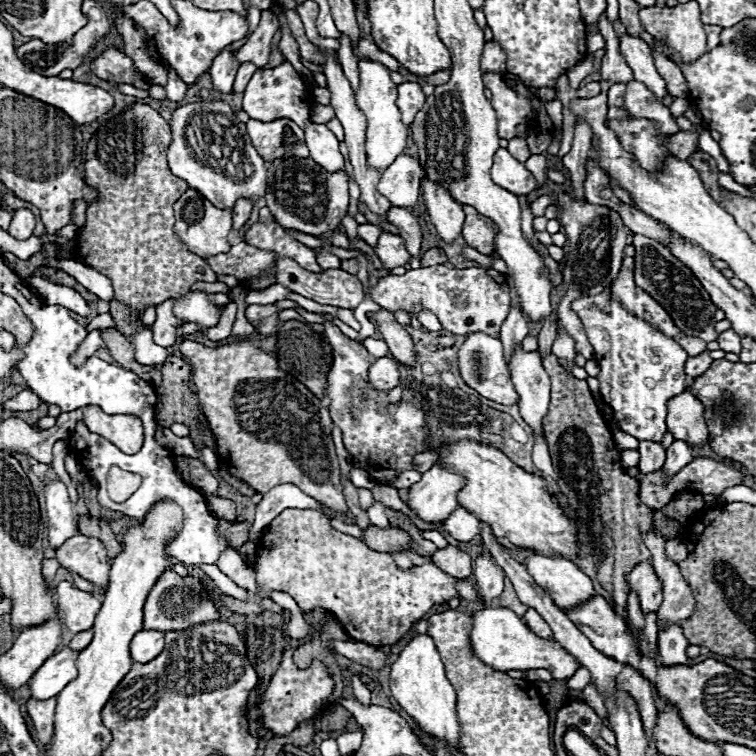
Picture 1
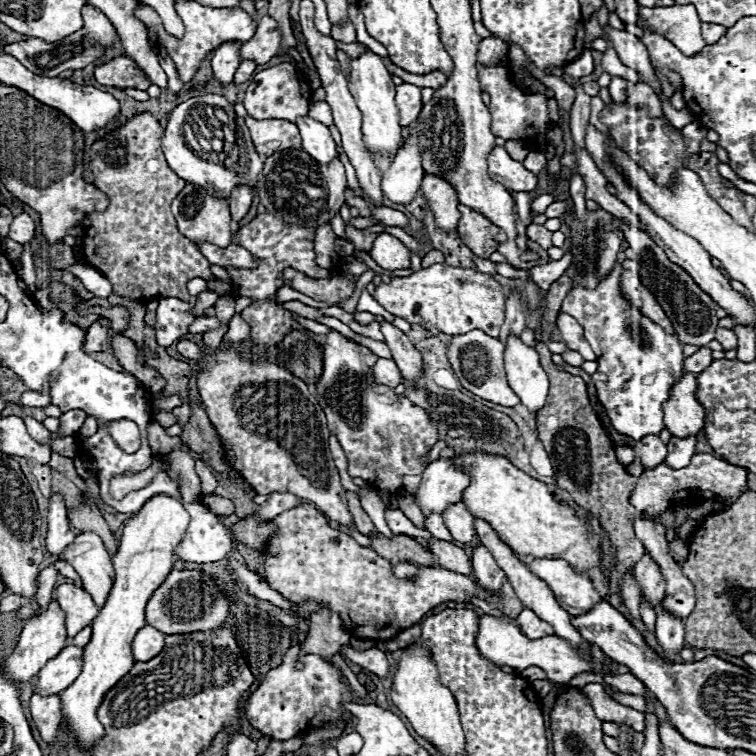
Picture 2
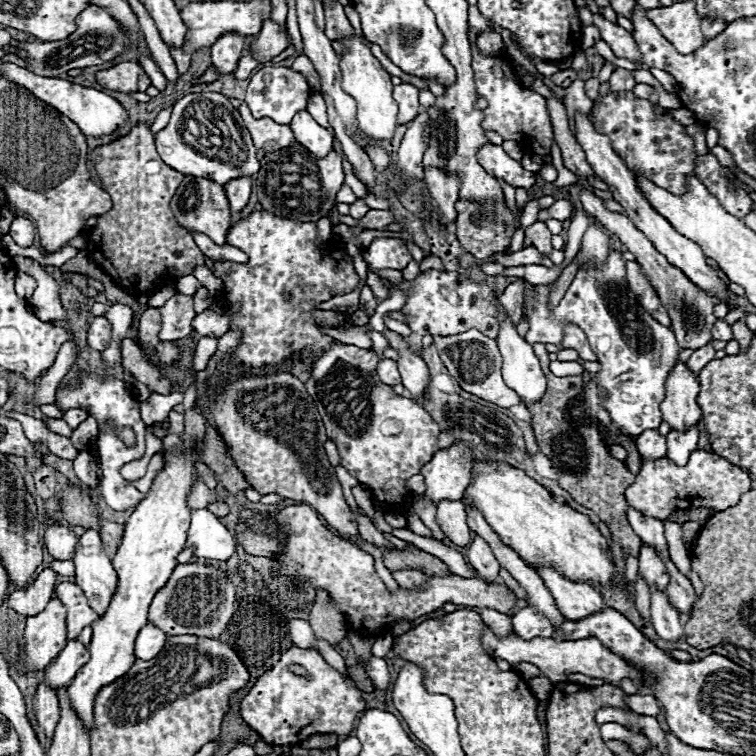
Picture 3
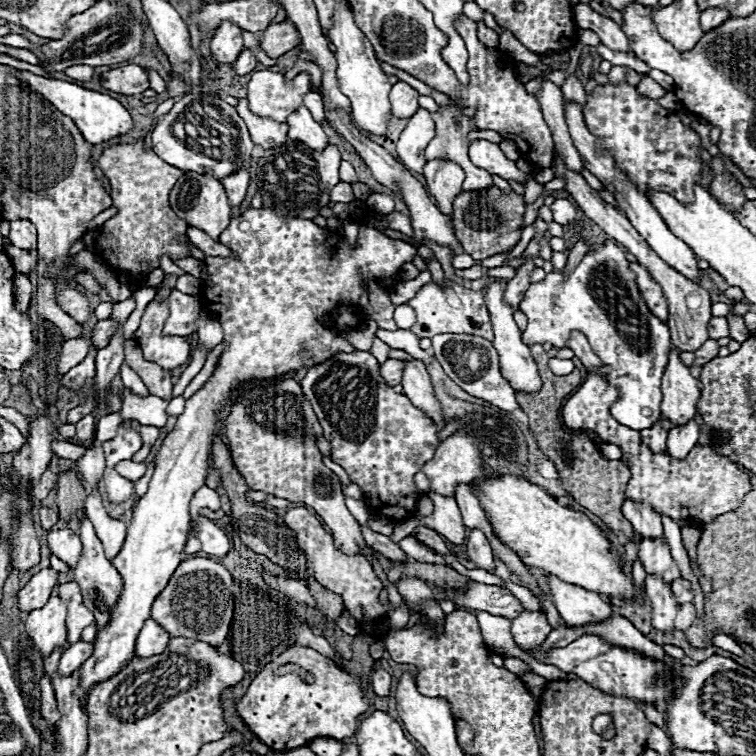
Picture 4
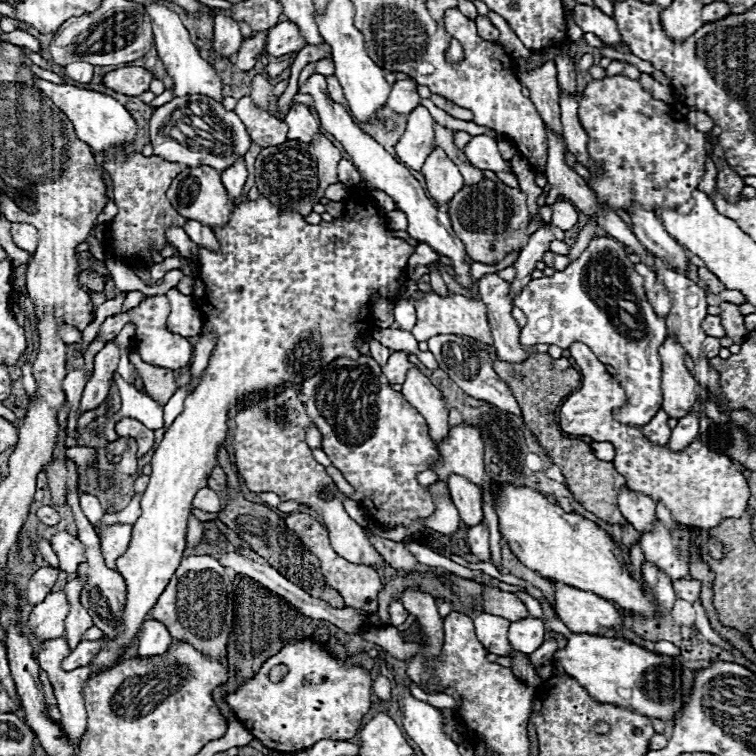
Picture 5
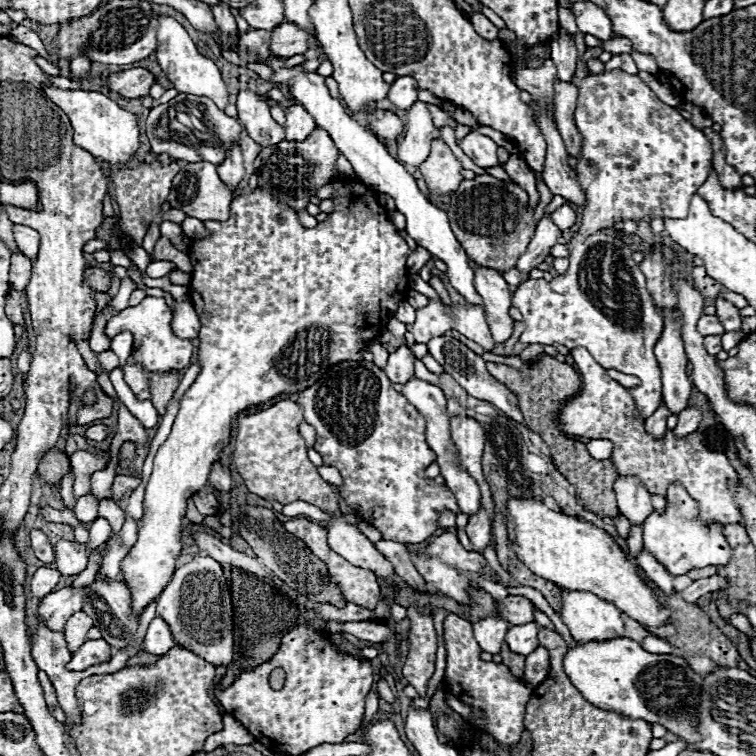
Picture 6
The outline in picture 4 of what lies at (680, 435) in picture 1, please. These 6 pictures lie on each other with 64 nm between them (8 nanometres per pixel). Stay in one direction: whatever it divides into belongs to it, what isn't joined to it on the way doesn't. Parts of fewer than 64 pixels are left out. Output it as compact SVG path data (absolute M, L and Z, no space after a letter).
M674 348L668 356L668 366L662 376L662 416L676 426L682 426L696 416L696 402L700 396L700 382L690 374L688 366L684 366L678 358L678 350Z

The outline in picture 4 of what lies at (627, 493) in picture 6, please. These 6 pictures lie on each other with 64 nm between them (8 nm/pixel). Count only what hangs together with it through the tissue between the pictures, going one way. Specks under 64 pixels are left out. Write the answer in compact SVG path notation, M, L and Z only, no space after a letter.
M624 500L622 514L632 522L634 532L638 532L642 538L662 538L664 532L662 532L660 516L646 504L636 504L632 500Z

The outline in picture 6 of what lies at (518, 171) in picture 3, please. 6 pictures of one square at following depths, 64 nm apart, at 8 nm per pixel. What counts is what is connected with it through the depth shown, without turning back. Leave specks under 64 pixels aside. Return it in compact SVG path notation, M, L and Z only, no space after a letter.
M470 132L462 142L460 142L460 148L472 158L472 162L480 168L492 168L492 166L502 166L498 162L498 156L496 156L496 148L498 144L488 138L488 136L482 136L482 134L476 134L476 132Z

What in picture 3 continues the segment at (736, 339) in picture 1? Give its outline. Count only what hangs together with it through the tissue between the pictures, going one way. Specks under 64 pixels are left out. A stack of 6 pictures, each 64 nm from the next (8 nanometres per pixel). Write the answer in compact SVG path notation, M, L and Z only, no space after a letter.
M716 320L714 328L712 328L712 338L714 338L714 340L724 340L724 342L730 342L730 340L734 338L734 336L732 336L732 328L730 328L726 322Z

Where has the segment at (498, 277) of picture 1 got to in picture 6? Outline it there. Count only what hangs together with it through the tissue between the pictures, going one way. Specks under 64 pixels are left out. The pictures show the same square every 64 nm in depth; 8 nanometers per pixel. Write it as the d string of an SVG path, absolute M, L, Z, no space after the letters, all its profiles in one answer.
M428 300L424 308L416 310L416 322L410 332L416 342L426 344L430 338L444 336L450 330L464 334L488 352L494 348L494 340L484 318L484 308L476 304L446 306L442 300Z

